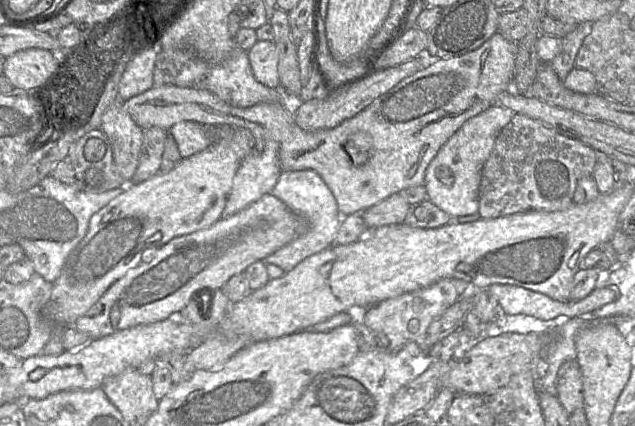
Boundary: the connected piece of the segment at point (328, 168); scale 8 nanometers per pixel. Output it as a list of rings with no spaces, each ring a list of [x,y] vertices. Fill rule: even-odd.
[[[497,32],[473,51],[439,59],[406,77],[340,125],[316,131],[304,130],[295,123],[291,103],[264,102],[239,108],[205,88],[153,86],[124,101],[123,105],[142,129],[159,127],[168,131],[181,121],[245,128],[255,139],[256,152],[262,151],[266,140],[275,140],[279,144],[282,171],[313,170],[318,173],[331,190],[341,216],[347,216],[361,213],[403,189],[424,185],[429,163],[463,123],[496,104],[502,92],[517,92],[514,81],[516,54],[516,44]],[[349,139],[357,147],[359,140],[370,143],[369,158],[364,164],[353,163],[346,150]]]

